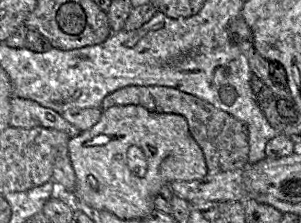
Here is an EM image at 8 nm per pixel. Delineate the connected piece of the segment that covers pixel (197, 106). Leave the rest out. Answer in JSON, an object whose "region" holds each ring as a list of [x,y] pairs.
{"region":[[[127,86],[107,95],[101,104],[105,111],[115,105],[139,105],[150,112],[183,116],[191,136],[202,149],[209,174],[243,169],[249,165],[249,137],[246,126],[210,103],[172,87]]]}

